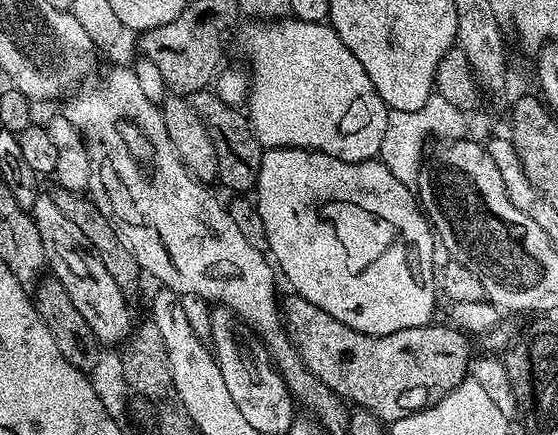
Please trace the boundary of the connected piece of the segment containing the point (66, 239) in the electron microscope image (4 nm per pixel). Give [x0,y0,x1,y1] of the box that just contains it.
[29,195,133,346]

